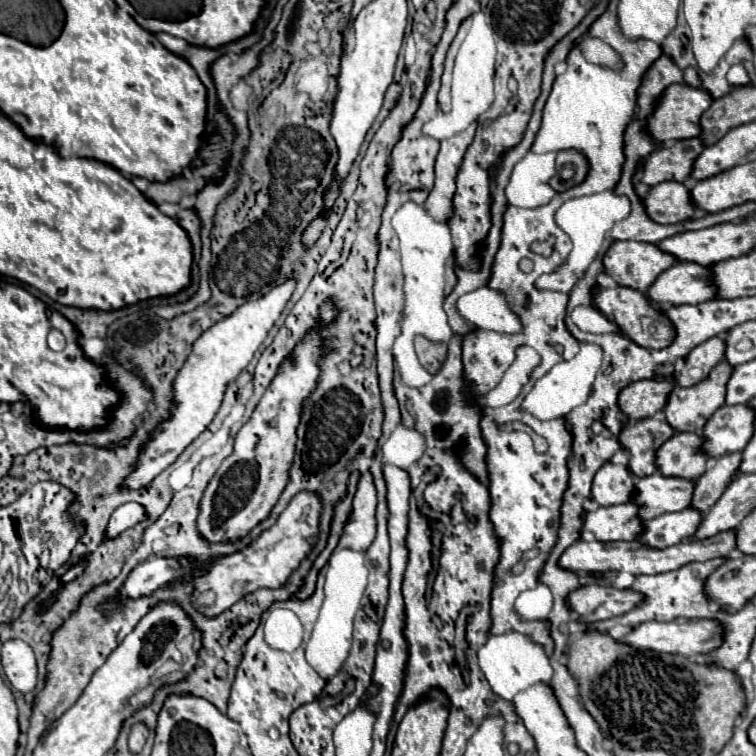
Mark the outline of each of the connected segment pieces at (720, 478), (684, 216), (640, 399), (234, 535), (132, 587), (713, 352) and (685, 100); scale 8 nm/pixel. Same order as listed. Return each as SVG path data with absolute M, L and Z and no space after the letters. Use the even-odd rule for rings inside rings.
M731 452L729 456L721 456L715 468L707 470L695 482L695 494L691 508L707 512L721 498L721 492L733 480L733 472L737 472L737 464L741 464L741 452Z
M661 182L653 186L643 202L649 218L659 224L685 222L695 214L689 188L681 182Z
M641 380L621 390L619 394L619 406L621 412L629 418L641 420L655 416L661 412L667 404L667 398L671 390L675 388L675 382L669 380Z
M331 298L319 306L319 326L305 332L293 352L281 362L277 376L271 380L251 420L239 430L235 450L223 460L213 480L207 484L197 516L197 530L207 542L233 542L245 538L257 522L269 518L285 484L289 482L289 468L293 466L293 452L297 444L297 424L301 422L301 408L305 398L317 386L321 368L319 360L329 354L321 338L321 328L333 324L337 308Z
M153 558L133 568L127 582L121 588L121 598L139 598L155 592L157 588L169 584L171 580L177 580L181 574L179 560L177 558Z
M715 336L697 348L685 358L685 370L681 372L679 386L693 386L707 377L713 366L717 366L725 358L725 340Z
M671 84L663 98L659 100L653 116L649 116L647 120L647 130L653 134L653 138L657 142L665 142L665 140L683 140L683 138L695 138L701 134L701 112L705 112L709 108L709 104L713 102L711 94L707 90L701 88L693 88L687 84Z

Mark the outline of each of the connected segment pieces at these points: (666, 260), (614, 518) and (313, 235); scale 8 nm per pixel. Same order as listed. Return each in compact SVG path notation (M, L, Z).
M615 242L605 258L605 272L619 284L647 292L651 284L677 260L649 242Z
M633 502L587 512L583 524L583 530L593 532L601 542L637 540L637 536L641 536L641 528L645 528L645 524L643 520L637 520L637 504Z
M321 214L317 220L313 220L311 222L311 226L307 228L307 232L305 232L305 236L303 236L303 242L307 244L307 246L313 246L313 242L319 238L319 234L323 232L323 228L325 228L325 224L327 224L327 218L325 218L325 214Z

